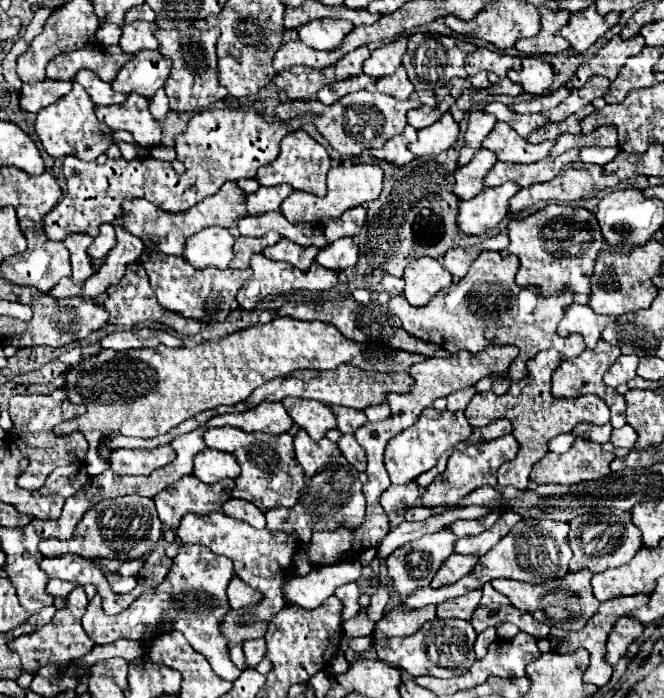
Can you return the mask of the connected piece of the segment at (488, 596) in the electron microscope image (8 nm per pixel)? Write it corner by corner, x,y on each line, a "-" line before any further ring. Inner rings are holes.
484,584
484,586
482,586
482,590
484,590
482,604
492,604
492,602
496,602
496,604
508,604
508,598
506,598
506,596
502,596
500,592
496,592
490,584

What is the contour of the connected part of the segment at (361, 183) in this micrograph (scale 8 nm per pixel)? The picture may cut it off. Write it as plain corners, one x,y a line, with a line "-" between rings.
358,164
358,166
332,166
328,172
328,194
324,198
304,194
300,190
292,192
280,212
290,220
290,222
328,222
330,218
340,216
348,208
362,206
364,202
376,200
382,190
382,168
376,164

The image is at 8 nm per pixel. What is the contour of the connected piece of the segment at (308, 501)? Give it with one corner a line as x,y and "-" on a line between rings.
298,430
298,434
294,436
294,448
296,448
296,460
302,464
306,472
304,490
292,508
274,508
274,510
268,510
264,516
266,516
268,530
272,532
286,530
286,532
298,534
300,548
296,548
298,552
292,558
292,566
296,568
290,570
290,574
304,576
312,570
312,566
308,564
308,558
302,554
302,544
310,540
314,530
334,530
336,524
358,528
364,520
366,500
362,494
362,482
358,480
358,470
352,468
352,464
348,464
338,444
330,442
328,438
322,438
316,442
308,436
308,432

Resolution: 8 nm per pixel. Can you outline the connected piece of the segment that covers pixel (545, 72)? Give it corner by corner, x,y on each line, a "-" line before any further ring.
528,56
528,58
522,58
522,72
510,70
508,78
512,82
520,84
524,88
524,92
542,94
552,86
554,70
548,62
544,62
536,56

